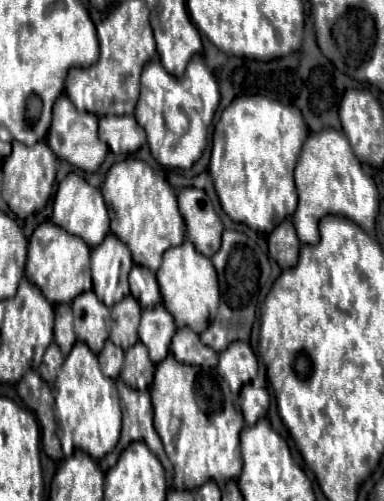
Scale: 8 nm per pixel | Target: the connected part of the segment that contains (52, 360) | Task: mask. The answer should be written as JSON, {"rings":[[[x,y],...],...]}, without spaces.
{"rings":[[[51,342],[51,346],[47,348],[47,352],[45,352],[45,356],[43,356],[43,364],[41,364],[41,368],[39,368],[39,374],[49,382],[49,384],[53,384],[55,382],[55,372],[57,372],[57,368],[63,364],[63,354],[61,354],[61,350],[59,350],[59,346],[55,344],[55,342]]]}

